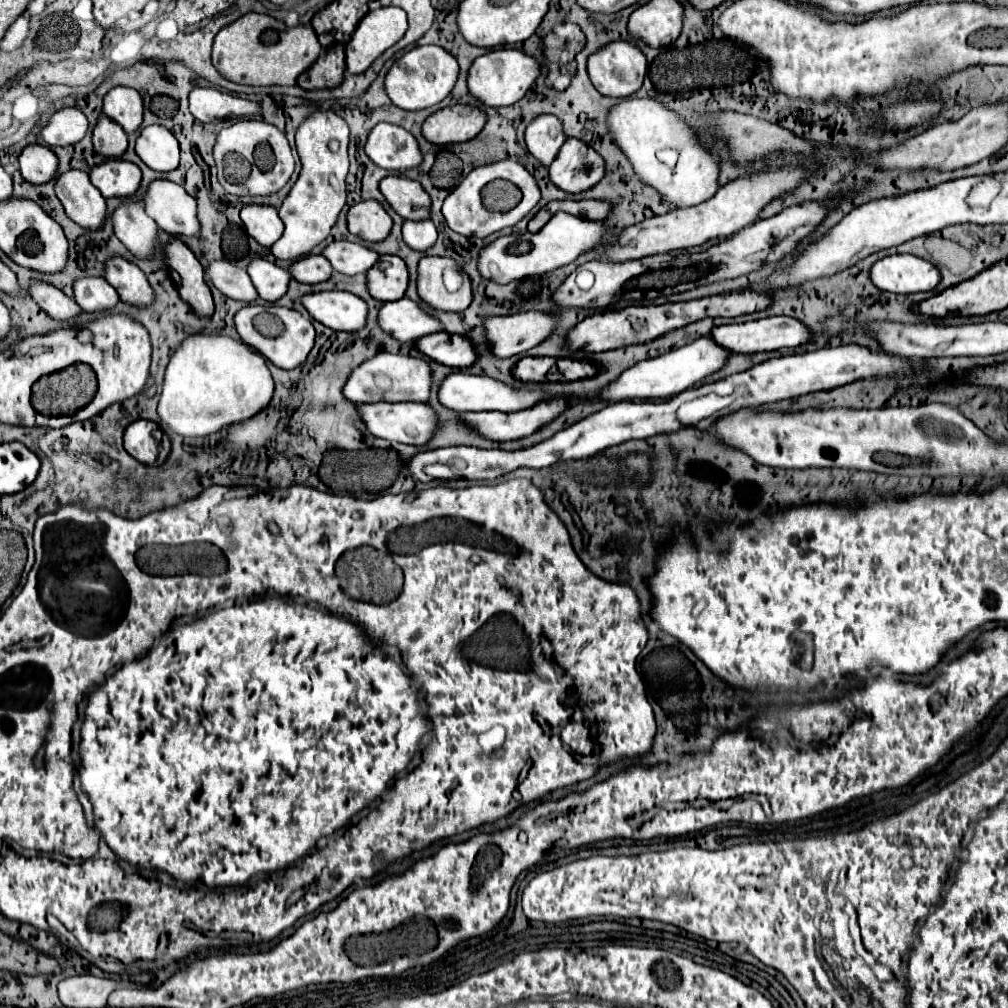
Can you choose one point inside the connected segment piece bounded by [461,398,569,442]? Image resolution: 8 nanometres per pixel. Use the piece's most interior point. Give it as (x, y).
(499, 426)

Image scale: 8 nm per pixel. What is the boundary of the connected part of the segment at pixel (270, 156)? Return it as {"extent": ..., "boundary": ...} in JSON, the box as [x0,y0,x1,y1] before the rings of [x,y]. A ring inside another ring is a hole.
{"extent":[213,120,295,196],"boundary":[[[239,120],[223,128],[213,148],[219,184],[235,196],[267,196],[279,192],[293,174],[295,160],[283,132],[263,120]]]}

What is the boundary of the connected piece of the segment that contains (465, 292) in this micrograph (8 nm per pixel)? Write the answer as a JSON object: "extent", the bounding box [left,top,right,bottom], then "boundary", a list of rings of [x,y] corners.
{"extent":[417,256,471,312],"boundary":[[[425,256],[419,260],[419,278],[417,278],[417,290],[419,296],[437,310],[449,310],[449,312],[461,312],[465,310],[471,300],[471,278],[465,274],[463,286],[455,292],[449,292],[443,284],[443,268],[455,264],[453,258],[445,256]]]}

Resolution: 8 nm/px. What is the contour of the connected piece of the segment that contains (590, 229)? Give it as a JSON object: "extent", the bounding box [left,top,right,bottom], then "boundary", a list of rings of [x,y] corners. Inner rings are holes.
{"extent":[479,212,607,284],"boundary":[[[557,212],[537,234],[511,234],[497,238],[485,246],[479,254],[479,272],[483,278],[497,284],[507,284],[513,280],[523,280],[529,276],[541,276],[545,272],[557,270],[575,262],[581,254],[593,250],[601,244],[607,232],[605,220],[585,220],[567,212]]]}

